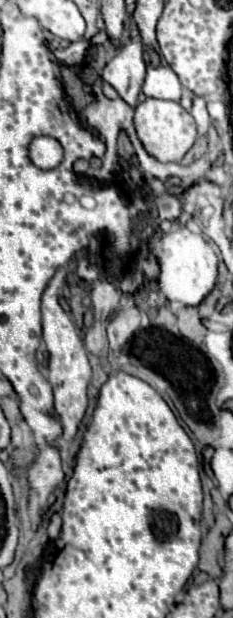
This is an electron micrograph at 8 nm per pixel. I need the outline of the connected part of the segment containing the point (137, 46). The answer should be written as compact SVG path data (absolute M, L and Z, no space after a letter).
M135 27L131 29L131 43L117 51L117 55L105 65L101 77L119 93L119 97L131 107L137 105L137 95L145 77L143 43Z

